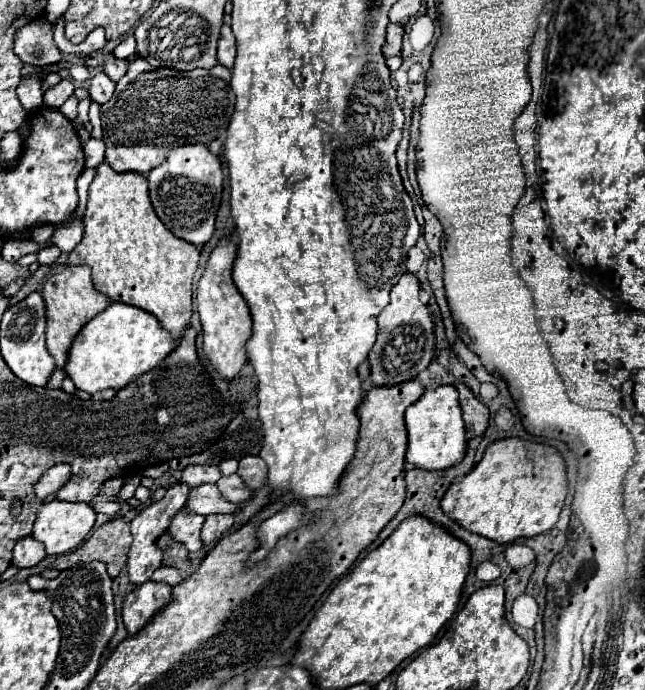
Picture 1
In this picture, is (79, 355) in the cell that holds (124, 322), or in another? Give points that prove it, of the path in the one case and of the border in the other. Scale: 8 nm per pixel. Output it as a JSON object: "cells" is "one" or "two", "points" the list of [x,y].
{"cells":"one","points":[[89,349]]}

